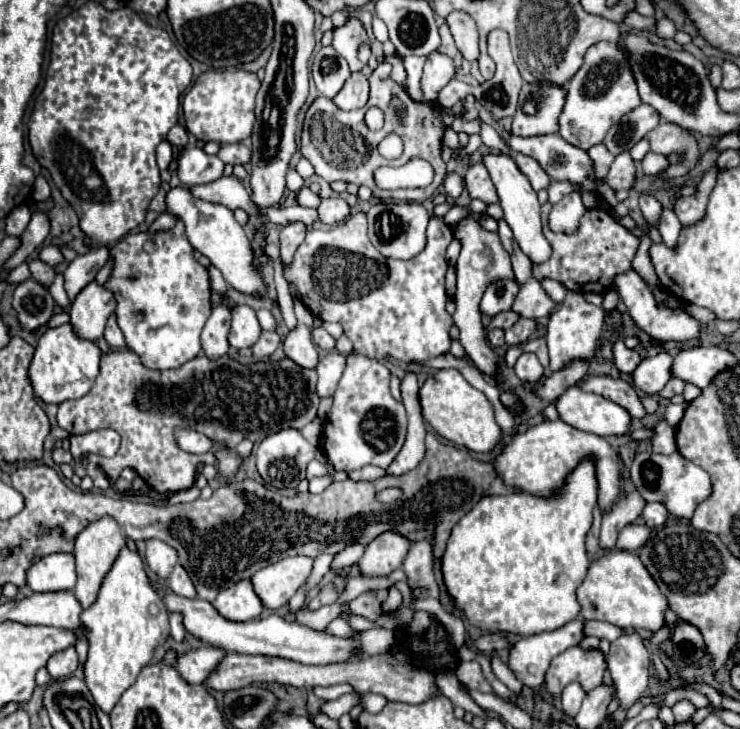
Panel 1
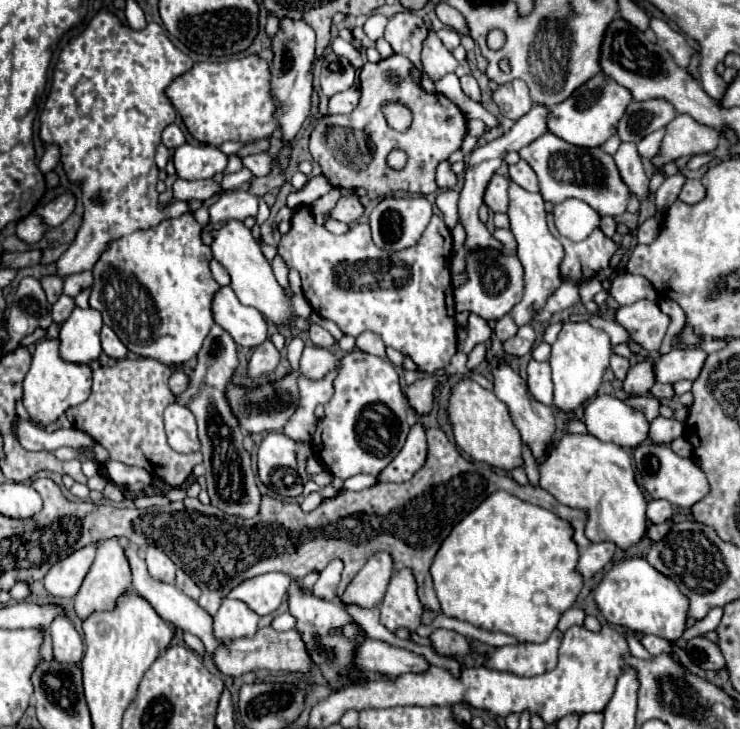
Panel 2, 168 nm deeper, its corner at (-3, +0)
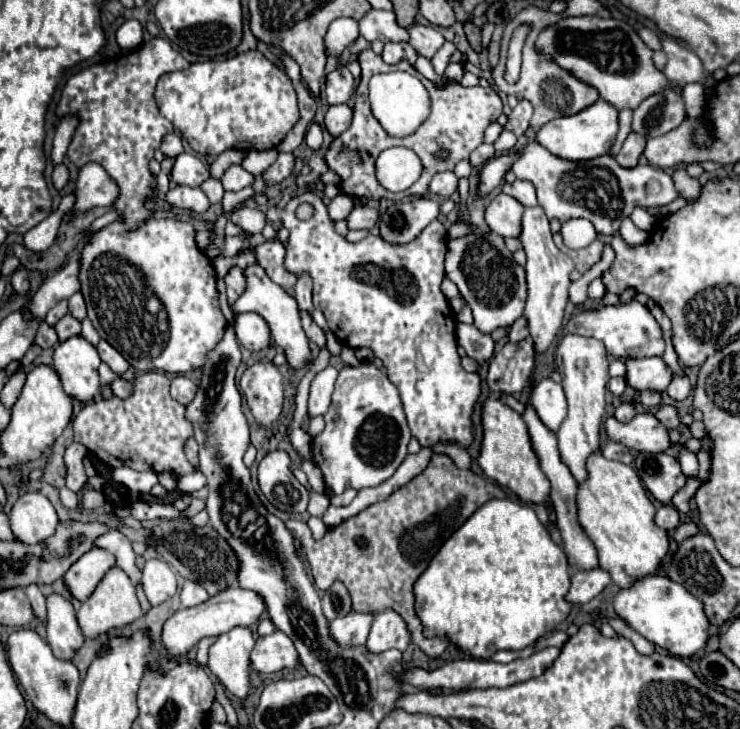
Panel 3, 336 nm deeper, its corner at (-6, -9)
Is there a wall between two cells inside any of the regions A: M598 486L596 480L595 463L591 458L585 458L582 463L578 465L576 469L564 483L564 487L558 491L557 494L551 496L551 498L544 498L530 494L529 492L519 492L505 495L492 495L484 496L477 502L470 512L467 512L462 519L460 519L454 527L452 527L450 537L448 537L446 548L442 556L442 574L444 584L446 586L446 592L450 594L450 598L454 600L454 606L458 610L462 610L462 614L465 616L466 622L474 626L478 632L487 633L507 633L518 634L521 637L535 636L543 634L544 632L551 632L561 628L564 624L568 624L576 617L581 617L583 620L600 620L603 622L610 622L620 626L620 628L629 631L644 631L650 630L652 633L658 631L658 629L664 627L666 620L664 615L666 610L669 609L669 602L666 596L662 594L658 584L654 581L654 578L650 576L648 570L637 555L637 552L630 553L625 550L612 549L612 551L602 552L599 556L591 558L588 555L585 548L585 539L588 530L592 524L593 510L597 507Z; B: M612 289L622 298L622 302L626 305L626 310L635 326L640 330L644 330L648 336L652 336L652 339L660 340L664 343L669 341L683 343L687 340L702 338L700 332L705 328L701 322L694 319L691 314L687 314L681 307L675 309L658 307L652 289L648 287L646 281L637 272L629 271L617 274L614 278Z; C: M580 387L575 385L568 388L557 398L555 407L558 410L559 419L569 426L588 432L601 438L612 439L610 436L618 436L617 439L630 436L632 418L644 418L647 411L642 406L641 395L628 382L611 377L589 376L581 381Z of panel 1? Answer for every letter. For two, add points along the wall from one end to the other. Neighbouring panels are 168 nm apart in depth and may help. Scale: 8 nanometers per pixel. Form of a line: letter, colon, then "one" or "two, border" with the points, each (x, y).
A: two, border (592, 558), (583, 580), (575, 590), (575, 596), (580, 607), (580, 615)
B: one
C: two, border (580, 387), (586, 391), (603, 395), (618, 403), (632, 417)

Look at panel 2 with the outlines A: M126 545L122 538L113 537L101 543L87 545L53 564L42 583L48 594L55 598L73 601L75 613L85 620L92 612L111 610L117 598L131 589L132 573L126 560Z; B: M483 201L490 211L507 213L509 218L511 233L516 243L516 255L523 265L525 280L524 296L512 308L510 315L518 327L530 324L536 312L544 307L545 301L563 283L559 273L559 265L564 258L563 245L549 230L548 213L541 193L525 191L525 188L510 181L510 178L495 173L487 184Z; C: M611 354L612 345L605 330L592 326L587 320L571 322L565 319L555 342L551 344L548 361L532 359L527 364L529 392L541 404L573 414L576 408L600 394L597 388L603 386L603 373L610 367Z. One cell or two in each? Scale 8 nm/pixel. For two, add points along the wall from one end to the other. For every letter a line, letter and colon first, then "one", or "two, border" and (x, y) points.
A: two, border (98, 543), (92, 563), (82, 579), (73, 600)
B: two, border (510, 181), (507, 187), (507, 212)
C: two, border (548, 360), (553, 384), (553, 406)

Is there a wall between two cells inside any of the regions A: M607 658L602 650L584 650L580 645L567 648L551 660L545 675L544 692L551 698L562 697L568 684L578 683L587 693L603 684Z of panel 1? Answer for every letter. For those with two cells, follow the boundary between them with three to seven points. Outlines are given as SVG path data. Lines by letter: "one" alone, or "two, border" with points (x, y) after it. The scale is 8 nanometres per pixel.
A: one

